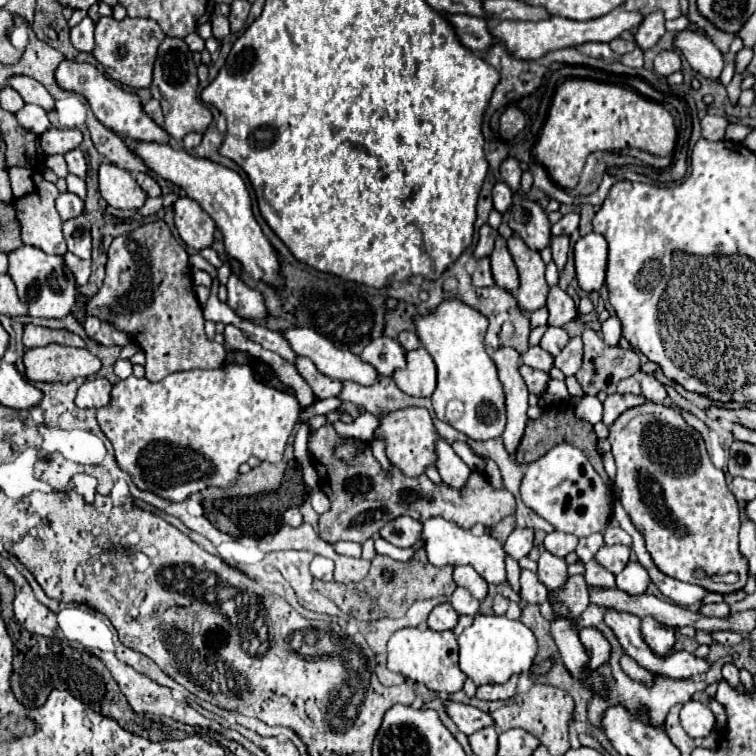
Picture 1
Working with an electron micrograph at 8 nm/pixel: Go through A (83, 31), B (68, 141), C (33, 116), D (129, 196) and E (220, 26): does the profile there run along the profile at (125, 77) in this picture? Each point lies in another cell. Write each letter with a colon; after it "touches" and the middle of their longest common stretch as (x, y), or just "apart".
A: touches (94, 38)
B: apart
C: apart
D: apart
E: apart

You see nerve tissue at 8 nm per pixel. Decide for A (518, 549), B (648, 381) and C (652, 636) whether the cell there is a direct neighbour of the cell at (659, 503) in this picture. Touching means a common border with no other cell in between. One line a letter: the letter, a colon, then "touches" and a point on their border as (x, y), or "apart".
A: apart
B: touches (655, 402)
C: apart

